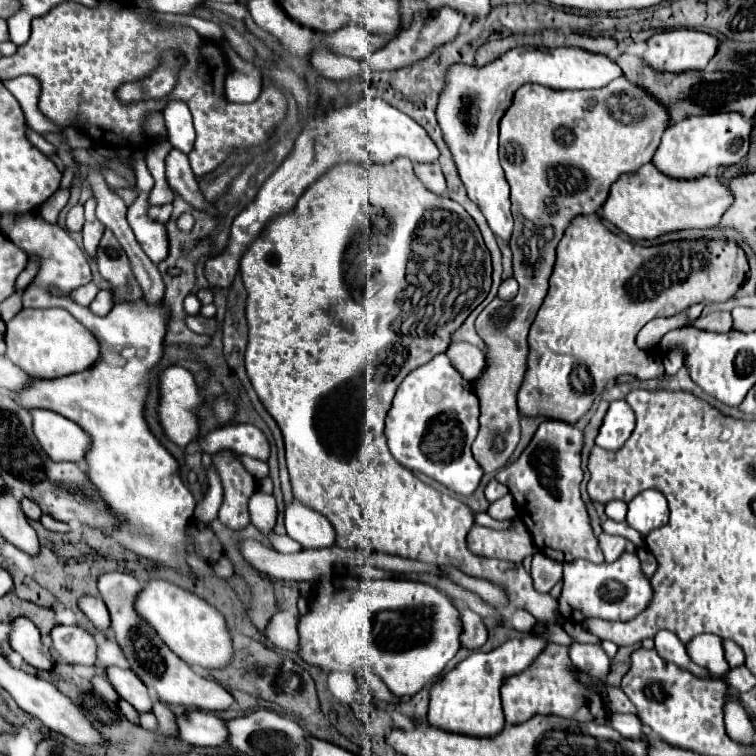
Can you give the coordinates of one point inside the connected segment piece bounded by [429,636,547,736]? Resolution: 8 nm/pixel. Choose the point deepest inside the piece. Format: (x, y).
(466, 700)

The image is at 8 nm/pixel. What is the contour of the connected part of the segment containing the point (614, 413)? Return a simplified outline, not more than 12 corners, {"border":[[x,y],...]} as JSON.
{"border":[[611,402],[597,446],[619,450],[635,428],[633,408]]}

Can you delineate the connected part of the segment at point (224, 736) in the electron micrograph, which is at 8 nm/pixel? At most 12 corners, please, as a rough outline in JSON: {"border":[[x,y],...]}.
{"border":[[213,712],[177,716],[191,746],[223,746],[227,722]]}

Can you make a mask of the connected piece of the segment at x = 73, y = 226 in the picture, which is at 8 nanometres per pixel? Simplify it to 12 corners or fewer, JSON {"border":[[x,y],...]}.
{"border":[[75,204],[67,214],[67,230],[83,228],[83,204]]}

